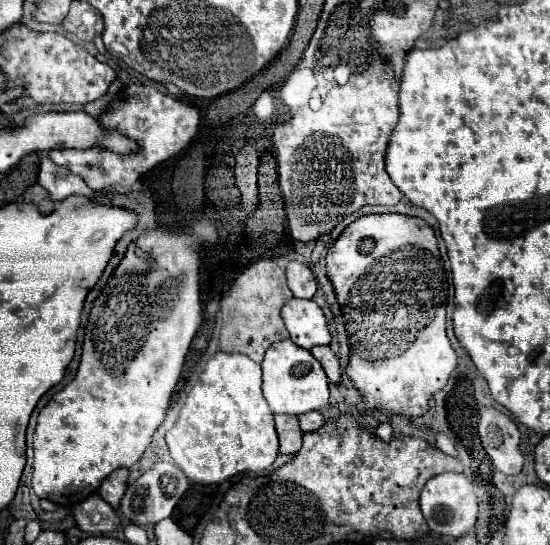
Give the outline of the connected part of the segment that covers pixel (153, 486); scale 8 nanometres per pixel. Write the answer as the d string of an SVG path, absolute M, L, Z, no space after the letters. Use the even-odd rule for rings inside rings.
M154 463L132 485L128 485L120 501L120 513L136 525L156 525L158 521L172 515L174 507L178 505L186 489L188 489L188 479L174 463Z

